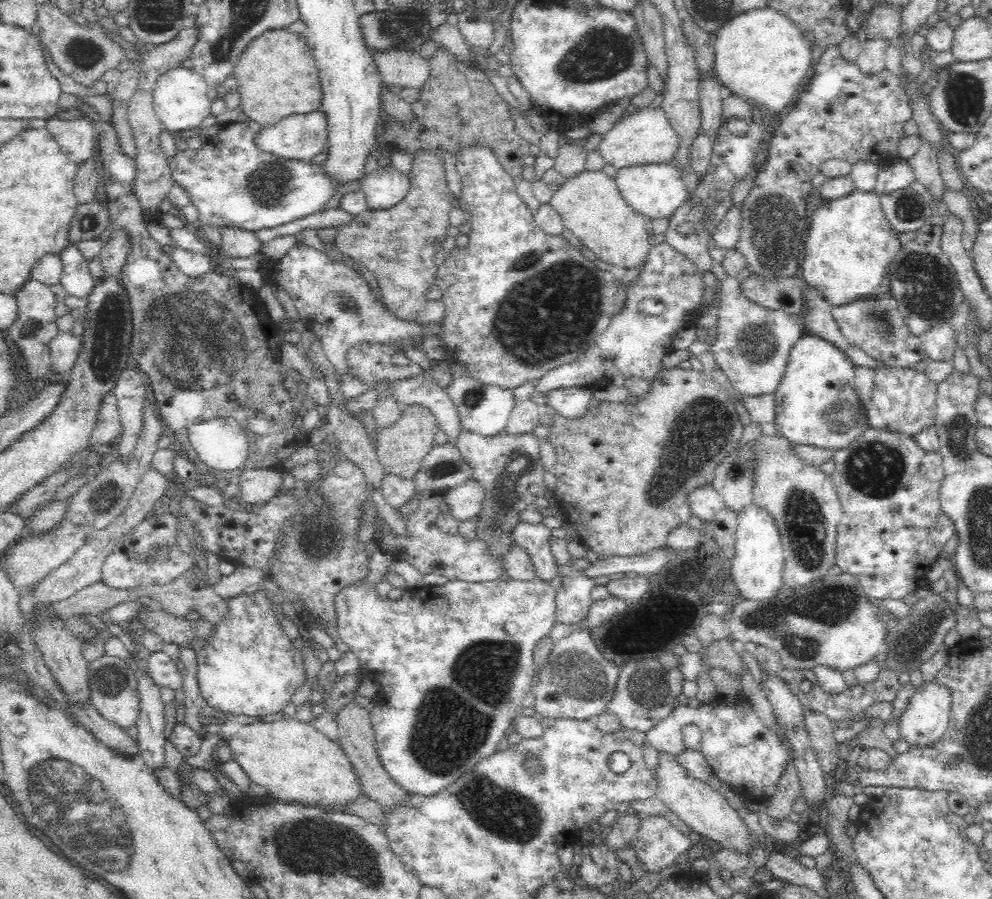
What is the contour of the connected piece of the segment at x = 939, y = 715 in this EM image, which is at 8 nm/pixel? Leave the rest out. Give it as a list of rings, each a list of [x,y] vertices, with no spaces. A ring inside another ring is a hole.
[[[926,682],[916,689],[899,720],[899,736],[913,746],[930,746],[948,728],[952,692],[945,684]]]

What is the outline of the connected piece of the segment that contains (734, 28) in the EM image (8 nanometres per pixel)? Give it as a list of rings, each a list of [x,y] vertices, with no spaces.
[[[765,6],[732,17],[718,30],[715,41],[717,78],[733,94],[756,100],[768,110],[782,111],[796,99],[802,80],[811,75],[812,50],[803,33],[779,12]]]

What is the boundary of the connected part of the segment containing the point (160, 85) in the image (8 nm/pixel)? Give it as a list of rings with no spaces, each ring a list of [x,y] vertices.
[[[189,64],[181,65],[161,74],[153,86],[153,109],[162,128],[170,133],[197,130],[202,120],[212,114],[207,97],[206,81]]]

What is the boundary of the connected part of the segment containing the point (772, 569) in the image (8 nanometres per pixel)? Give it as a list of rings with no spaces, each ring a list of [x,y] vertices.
[[[753,503],[746,505],[738,514],[733,557],[731,558],[731,574],[738,596],[750,602],[765,602],[774,598],[782,588],[784,568],[784,551],[780,544],[780,535],[772,517]]]

